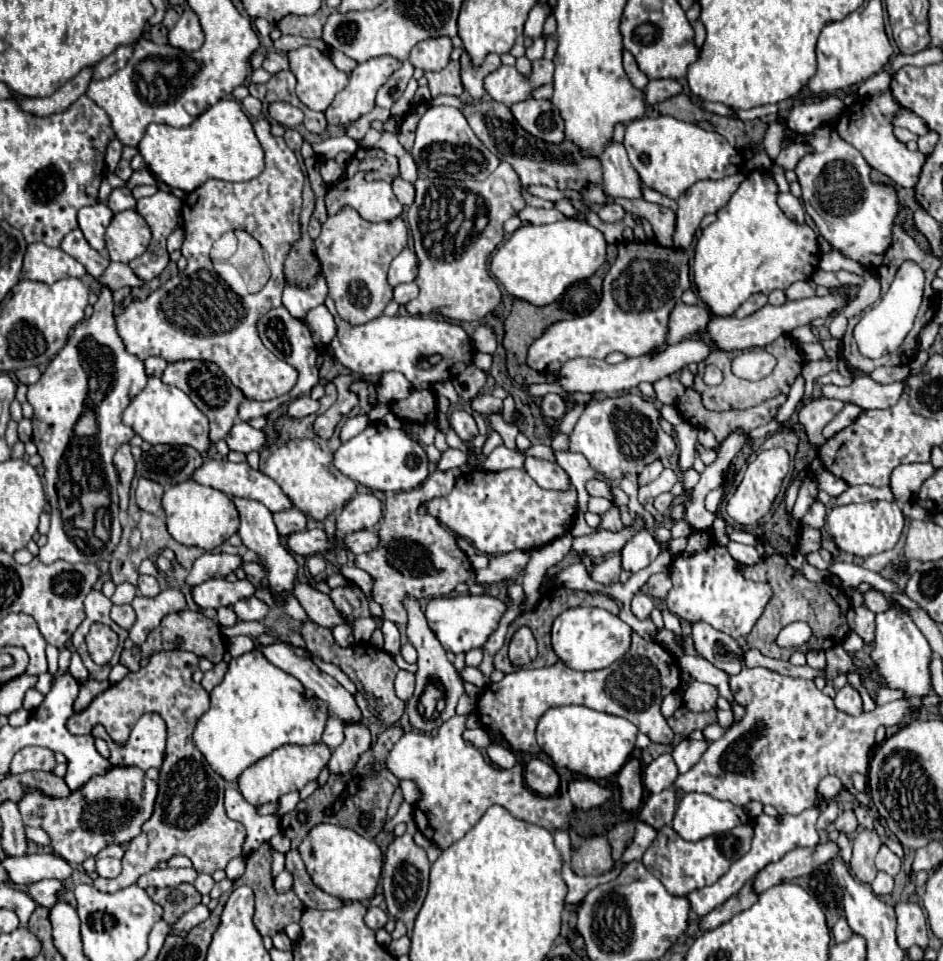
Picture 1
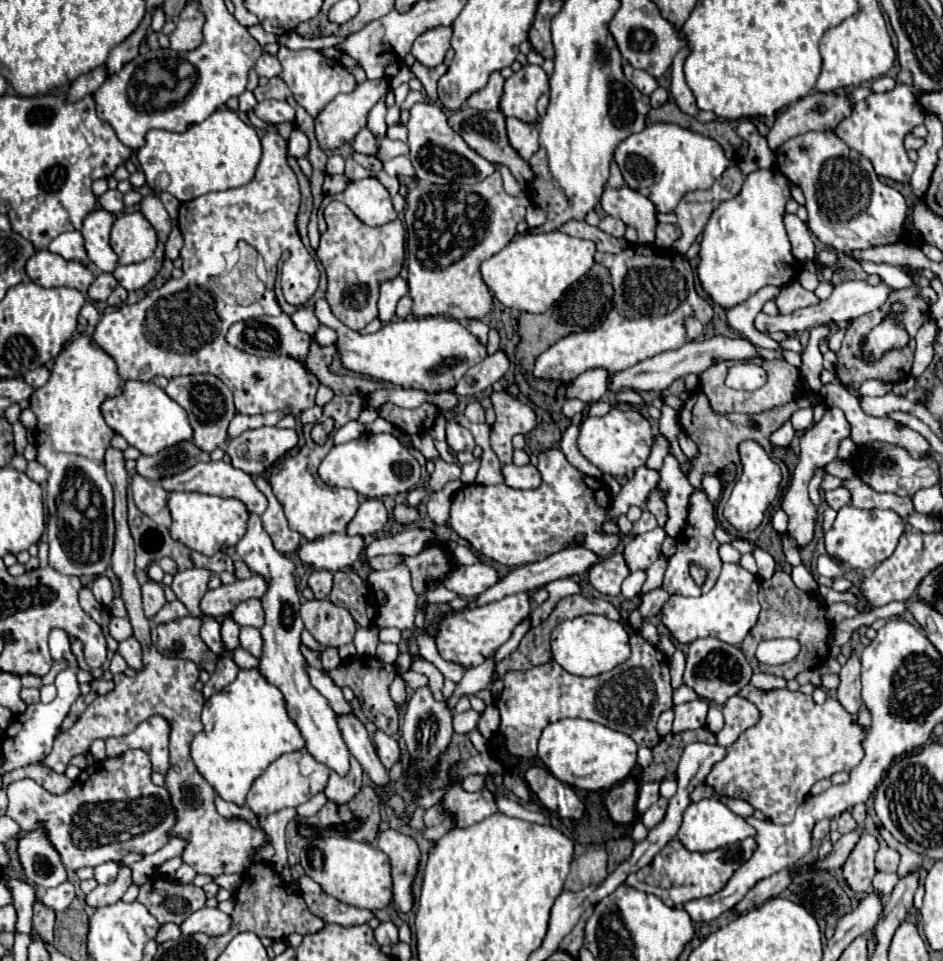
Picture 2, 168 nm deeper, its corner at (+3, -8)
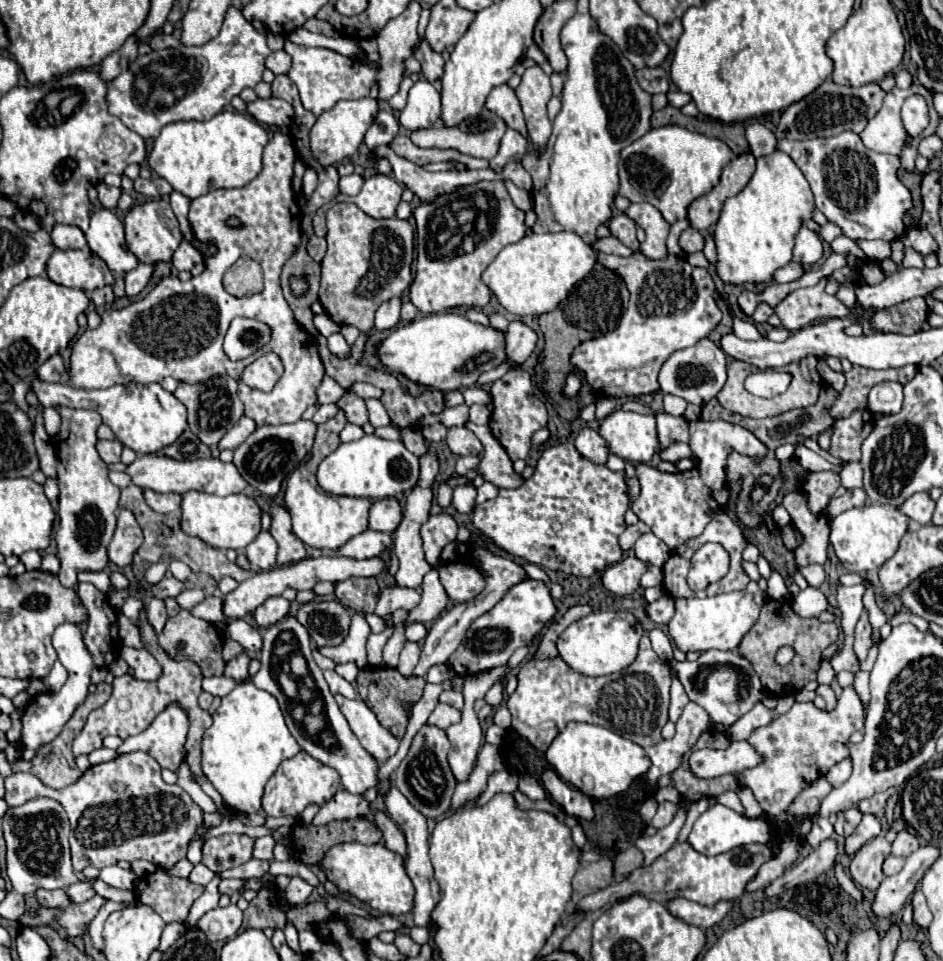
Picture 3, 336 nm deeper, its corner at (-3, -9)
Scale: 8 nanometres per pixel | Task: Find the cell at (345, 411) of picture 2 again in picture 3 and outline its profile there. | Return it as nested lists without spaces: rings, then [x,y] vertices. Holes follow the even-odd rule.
[[[339,410],[329,422],[319,424],[315,434],[315,444],[313,444],[313,456],[305,464],[297,466],[287,476],[287,482],[285,482],[285,506],[293,518],[293,532],[307,546],[319,548],[319,550],[337,550],[341,544],[345,544],[345,540],[367,530],[367,512],[371,506],[367,498],[331,496],[323,488],[319,488],[317,478],[313,478],[317,474],[317,466],[321,464],[321,460],[329,456],[333,450],[337,450],[337,446],[341,444],[339,432],[343,430],[345,424],[347,424],[347,416],[343,410]]]

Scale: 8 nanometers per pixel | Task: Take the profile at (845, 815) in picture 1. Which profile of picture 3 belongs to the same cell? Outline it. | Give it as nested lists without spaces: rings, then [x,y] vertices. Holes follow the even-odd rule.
[[[853,806],[853,808],[849,808],[849,810],[845,810],[845,836],[851,836],[853,834],[853,830],[857,828],[857,824],[861,822],[861,812]]]

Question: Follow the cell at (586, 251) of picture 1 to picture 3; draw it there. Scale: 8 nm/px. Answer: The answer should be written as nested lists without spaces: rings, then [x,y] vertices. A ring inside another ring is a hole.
[[[575,232],[527,234],[497,254],[497,258],[483,272],[483,282],[491,288],[507,312],[517,316],[539,316],[557,308],[569,290],[593,270],[595,262],[597,258],[593,248]]]

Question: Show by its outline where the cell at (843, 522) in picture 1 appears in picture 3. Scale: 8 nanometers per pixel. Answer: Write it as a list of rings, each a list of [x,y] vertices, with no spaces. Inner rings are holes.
[[[865,504],[859,508],[851,508],[831,522],[831,544],[839,562],[847,568],[847,572],[869,572],[881,568],[899,548],[903,534],[907,532],[909,518],[897,512],[889,504]]]

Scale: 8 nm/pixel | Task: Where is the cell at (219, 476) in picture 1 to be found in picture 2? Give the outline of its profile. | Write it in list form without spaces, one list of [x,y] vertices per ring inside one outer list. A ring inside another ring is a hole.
[[[199,461],[187,471],[181,471],[179,475],[159,479],[157,485],[161,485],[165,491],[195,491],[195,493],[207,493],[207,495],[219,495],[219,497],[235,497],[247,505],[249,513],[257,513],[257,515],[263,515],[263,511],[267,509],[267,499],[255,487],[251,475],[235,469],[231,463],[225,463],[225,461],[207,461],[207,463]]]

